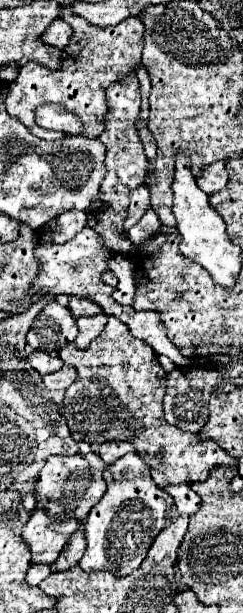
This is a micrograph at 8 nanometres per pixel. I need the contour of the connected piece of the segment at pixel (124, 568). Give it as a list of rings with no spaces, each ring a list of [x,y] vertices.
[[[129,452],[107,466],[103,478],[107,482],[107,492],[91,508],[85,520],[87,550],[79,560],[79,566],[85,572],[109,570],[117,576],[125,576],[141,566],[149,546],[167,526],[167,492],[153,482],[149,466],[135,452]]]

